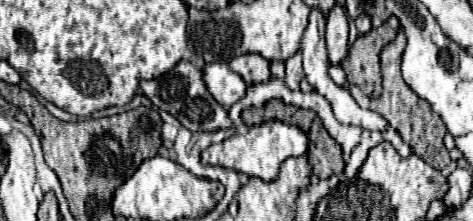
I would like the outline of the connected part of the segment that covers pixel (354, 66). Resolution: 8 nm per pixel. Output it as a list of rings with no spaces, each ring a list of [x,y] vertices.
[[[390,17],[378,29],[360,35],[348,49],[346,59],[340,63],[346,71],[346,81],[362,89],[362,93],[366,93],[368,97],[380,97],[382,93],[378,55],[382,47],[390,43],[390,39],[394,39],[394,35],[398,33],[398,25],[398,19]]]

